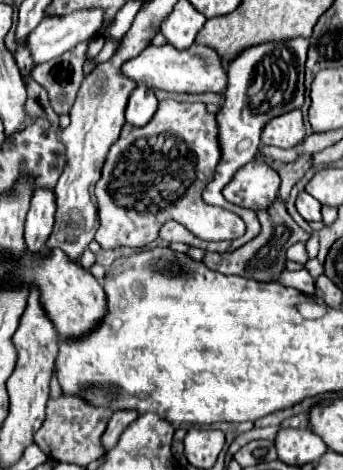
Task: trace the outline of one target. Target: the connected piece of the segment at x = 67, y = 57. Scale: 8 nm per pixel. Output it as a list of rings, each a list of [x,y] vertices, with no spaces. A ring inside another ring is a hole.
[[[82,42],[76,48],[62,54],[60,58],[38,64],[32,70],[32,78],[42,88],[46,88],[48,98],[50,98],[50,106],[54,108],[54,112],[58,116],[68,114],[74,100],[76,100],[76,94],[78,94],[80,84],[84,80],[82,64],[86,60],[84,58],[86,46],[88,46],[88,42]]]

